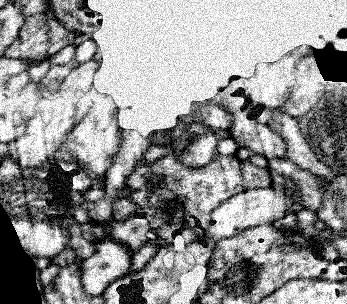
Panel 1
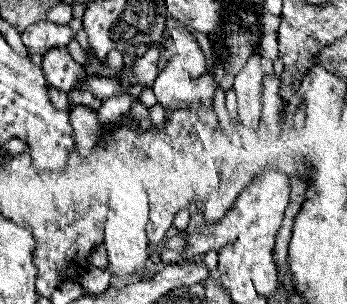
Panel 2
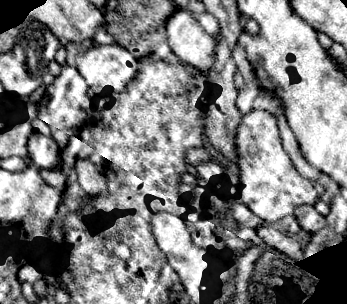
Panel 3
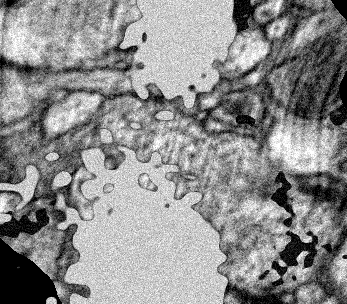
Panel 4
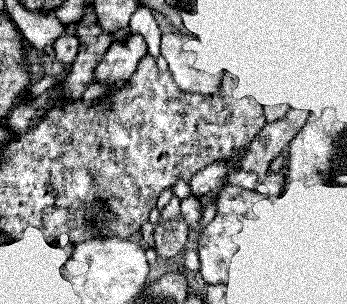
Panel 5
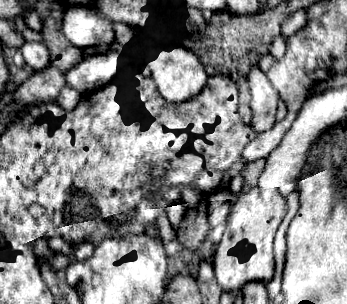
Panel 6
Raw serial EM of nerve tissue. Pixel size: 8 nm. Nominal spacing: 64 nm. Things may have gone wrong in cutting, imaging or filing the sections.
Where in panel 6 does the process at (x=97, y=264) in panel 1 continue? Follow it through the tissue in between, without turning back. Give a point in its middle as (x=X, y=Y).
(x=35, y=54)

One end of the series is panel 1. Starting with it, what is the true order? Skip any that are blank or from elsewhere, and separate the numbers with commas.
1, 2, 3, 4, 5, 6

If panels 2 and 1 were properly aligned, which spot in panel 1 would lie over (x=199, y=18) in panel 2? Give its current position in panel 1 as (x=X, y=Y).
(x=54, y=127)

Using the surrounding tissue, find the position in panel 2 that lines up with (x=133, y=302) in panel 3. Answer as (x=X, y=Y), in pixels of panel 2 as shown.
(x=52, y=227)

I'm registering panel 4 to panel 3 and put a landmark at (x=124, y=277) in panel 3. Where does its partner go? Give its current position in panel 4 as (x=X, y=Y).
(x=278, y=237)

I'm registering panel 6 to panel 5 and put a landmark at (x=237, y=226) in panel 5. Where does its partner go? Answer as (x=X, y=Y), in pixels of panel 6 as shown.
(x=260, y=219)

